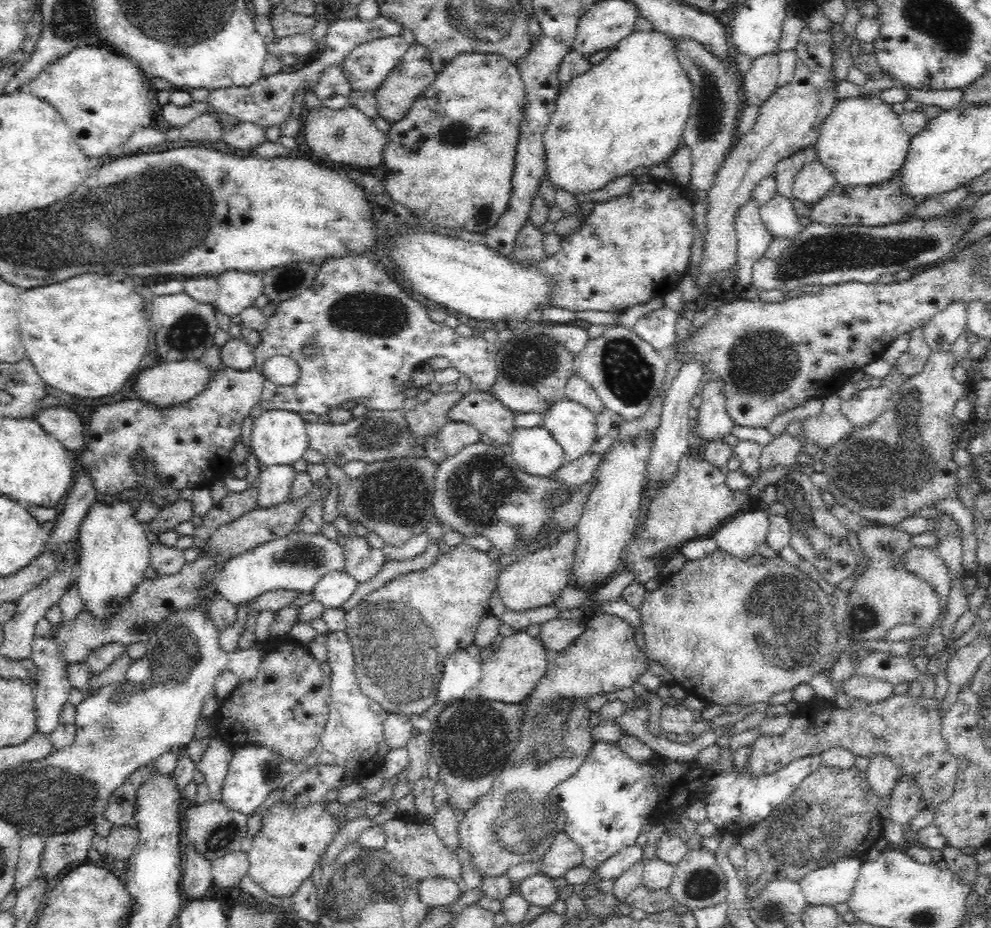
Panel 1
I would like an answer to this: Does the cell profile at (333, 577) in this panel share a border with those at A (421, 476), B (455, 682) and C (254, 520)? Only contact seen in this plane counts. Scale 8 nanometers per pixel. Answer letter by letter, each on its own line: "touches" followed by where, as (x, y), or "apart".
A: apart
B: apart
C: apart

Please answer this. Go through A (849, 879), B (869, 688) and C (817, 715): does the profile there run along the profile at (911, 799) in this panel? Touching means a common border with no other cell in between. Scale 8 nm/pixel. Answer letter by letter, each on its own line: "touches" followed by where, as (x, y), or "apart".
A: apart
B: apart
C: touches (915, 785)

